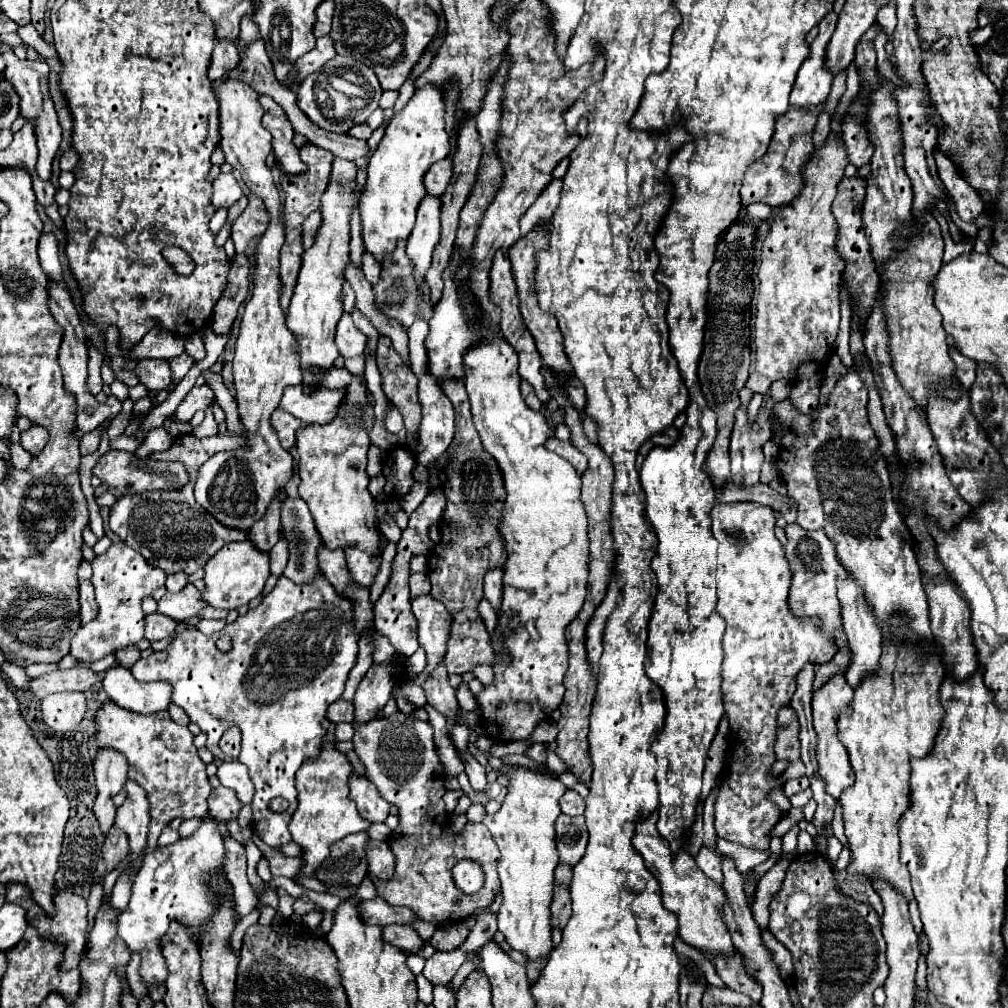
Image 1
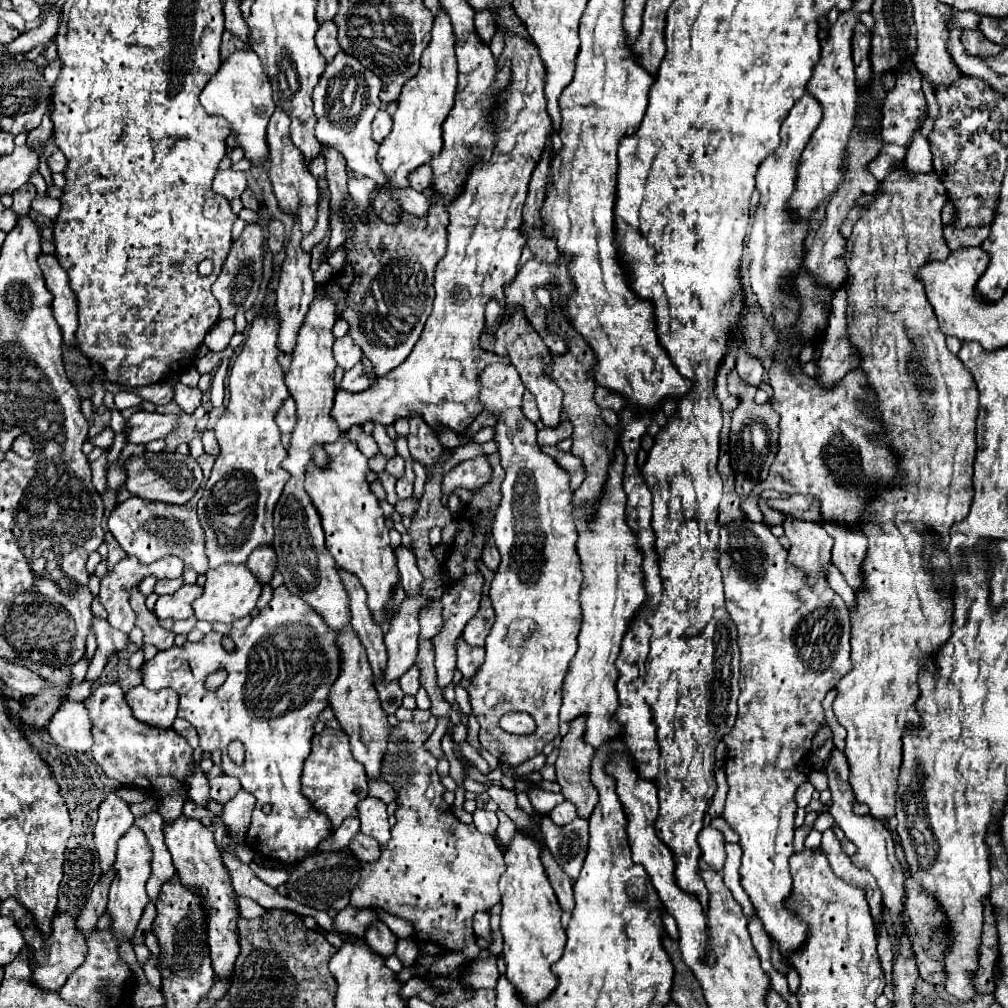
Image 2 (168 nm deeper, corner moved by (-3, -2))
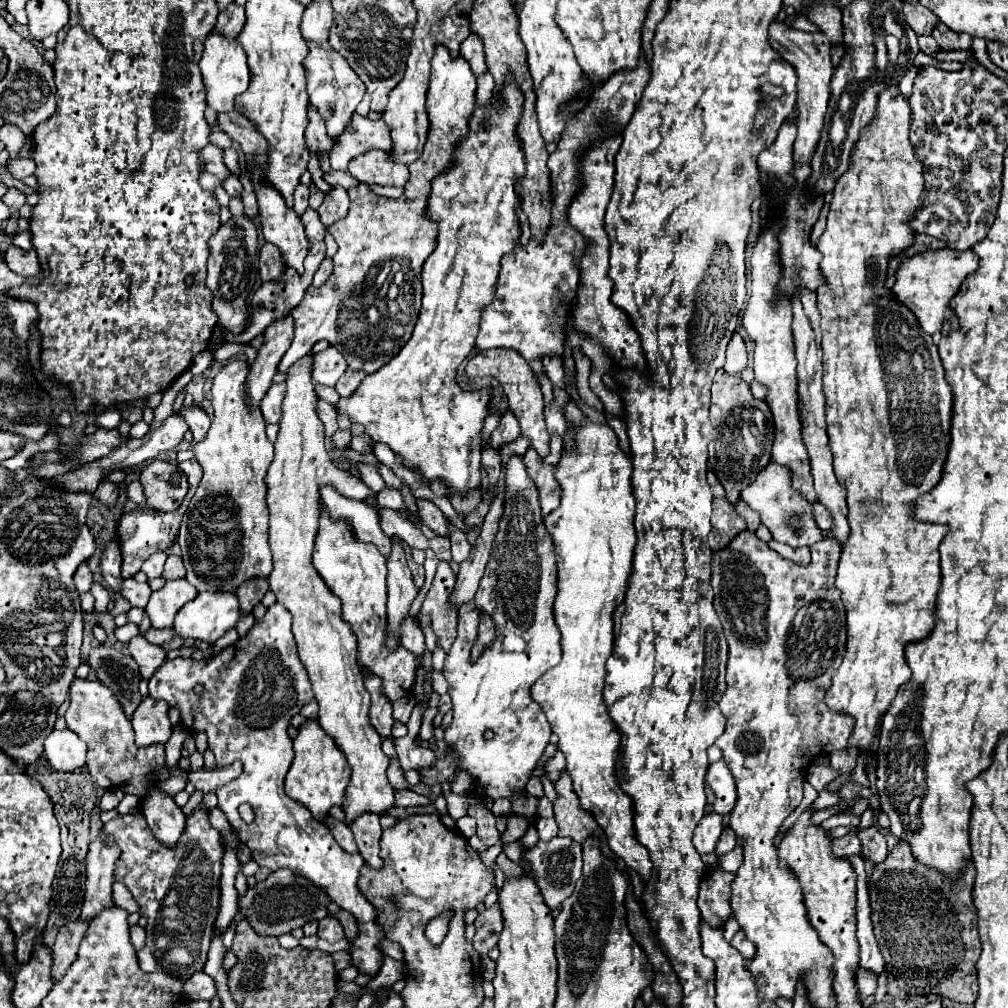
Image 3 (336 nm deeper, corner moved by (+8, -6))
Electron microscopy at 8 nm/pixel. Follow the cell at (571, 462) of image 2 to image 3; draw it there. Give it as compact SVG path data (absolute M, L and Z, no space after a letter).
M529 448L523 456L525 468L529 478L533 480L537 492L539 492L539 504L541 504L541 516L545 518L549 512L553 512L559 506L559 496L561 496L561 486L557 484L553 476L553 466L545 464L533 448Z

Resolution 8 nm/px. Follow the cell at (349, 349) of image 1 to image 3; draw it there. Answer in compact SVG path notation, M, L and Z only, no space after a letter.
M329 346L327 350L313 354L313 380L323 386L335 386L335 382L343 376L347 370L345 360L341 358L341 352L337 348Z

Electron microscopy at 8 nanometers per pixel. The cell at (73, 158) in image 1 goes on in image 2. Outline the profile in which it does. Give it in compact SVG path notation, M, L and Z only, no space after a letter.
M56 150L56 152L48 158L48 166L50 166L52 172L64 172L66 166L68 166L68 160L66 160L66 156L64 156L60 150Z

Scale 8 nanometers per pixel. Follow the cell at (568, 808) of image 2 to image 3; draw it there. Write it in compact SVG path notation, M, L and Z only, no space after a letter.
M539 818L537 820L537 832L539 832L539 838L541 840L551 840L551 838L555 838L557 836L557 822L553 820L553 818L549 818L549 820L545 820L545 818Z

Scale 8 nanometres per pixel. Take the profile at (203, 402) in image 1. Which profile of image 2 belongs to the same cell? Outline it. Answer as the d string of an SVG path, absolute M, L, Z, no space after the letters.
M138 410L126 420L128 442L148 444L152 440L166 438L176 428L178 418L180 414L160 414L160 412Z

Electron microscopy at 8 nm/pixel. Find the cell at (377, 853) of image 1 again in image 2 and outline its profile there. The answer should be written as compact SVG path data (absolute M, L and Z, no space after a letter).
M356 834L354 840L348 844L348 850L354 852L354 856L362 862L374 862L380 856L380 844L364 834Z

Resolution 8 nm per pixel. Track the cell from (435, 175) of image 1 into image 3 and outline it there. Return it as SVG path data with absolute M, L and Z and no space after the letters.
M371 148L369 152L363 152L355 156L347 170L359 180L367 184L379 184L379 186L403 186L409 178L409 170L403 164L395 164L387 152Z

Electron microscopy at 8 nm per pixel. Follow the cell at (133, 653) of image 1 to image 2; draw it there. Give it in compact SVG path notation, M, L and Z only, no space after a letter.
M94 616L92 630L96 634L98 648L96 648L96 654L88 666L88 674L86 674L88 680L96 680L102 674L108 658L112 654L118 654L120 650L124 650L128 646L128 636L124 636L124 632L116 632L116 628L112 628L106 618Z

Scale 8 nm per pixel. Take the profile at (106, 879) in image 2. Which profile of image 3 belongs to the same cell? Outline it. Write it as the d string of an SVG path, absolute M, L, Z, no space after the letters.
M69 922L65 924L59 934L57 934L57 940L53 944L53 970L51 970L51 978L53 982L59 982L63 978L63 974L69 970L69 966L75 962L77 958L77 950L79 950L79 944L81 944L81 938L85 934L89 924L85 922Z

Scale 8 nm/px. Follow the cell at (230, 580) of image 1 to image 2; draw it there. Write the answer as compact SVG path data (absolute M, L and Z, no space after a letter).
M226 562L218 568L212 568L206 572L206 584L204 584L204 594L194 600L192 608L198 620L218 620L218 622L234 622L238 618L248 616L256 608L256 600L262 592L262 584L256 580L256 576L248 570L246 564L232 564Z

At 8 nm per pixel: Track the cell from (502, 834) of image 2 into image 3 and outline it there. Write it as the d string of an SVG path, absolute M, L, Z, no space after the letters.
M503 852L495 858L495 862L497 862L497 864L499 864L499 868L503 870L505 878L517 878L517 876L523 876L523 874L525 874L525 870L523 870L519 864L511 862Z

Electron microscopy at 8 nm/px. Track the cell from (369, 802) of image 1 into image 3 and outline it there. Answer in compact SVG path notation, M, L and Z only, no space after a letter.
M369 814L369 816L361 816L361 820L357 820L357 824L353 824L353 836L359 848L359 854L365 858L365 862L371 868L381 868L383 860L379 858L379 840L381 840L381 824L379 818Z

